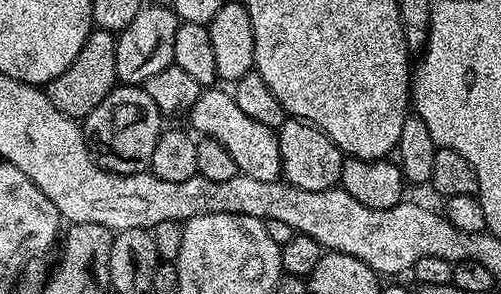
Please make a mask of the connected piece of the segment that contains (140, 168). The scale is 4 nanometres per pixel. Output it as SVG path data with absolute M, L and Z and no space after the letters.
M117 84L116 88L110 91L110 95L106 95L106 99L102 99L102 103L98 103L98 107L94 107L94 111L90 111L90 115L83 118L84 141L98 167L111 173L142 173L152 168L154 143L158 143L162 132L160 121L162 122L162 115L158 107L154 107L154 99L146 95L143 87Z

